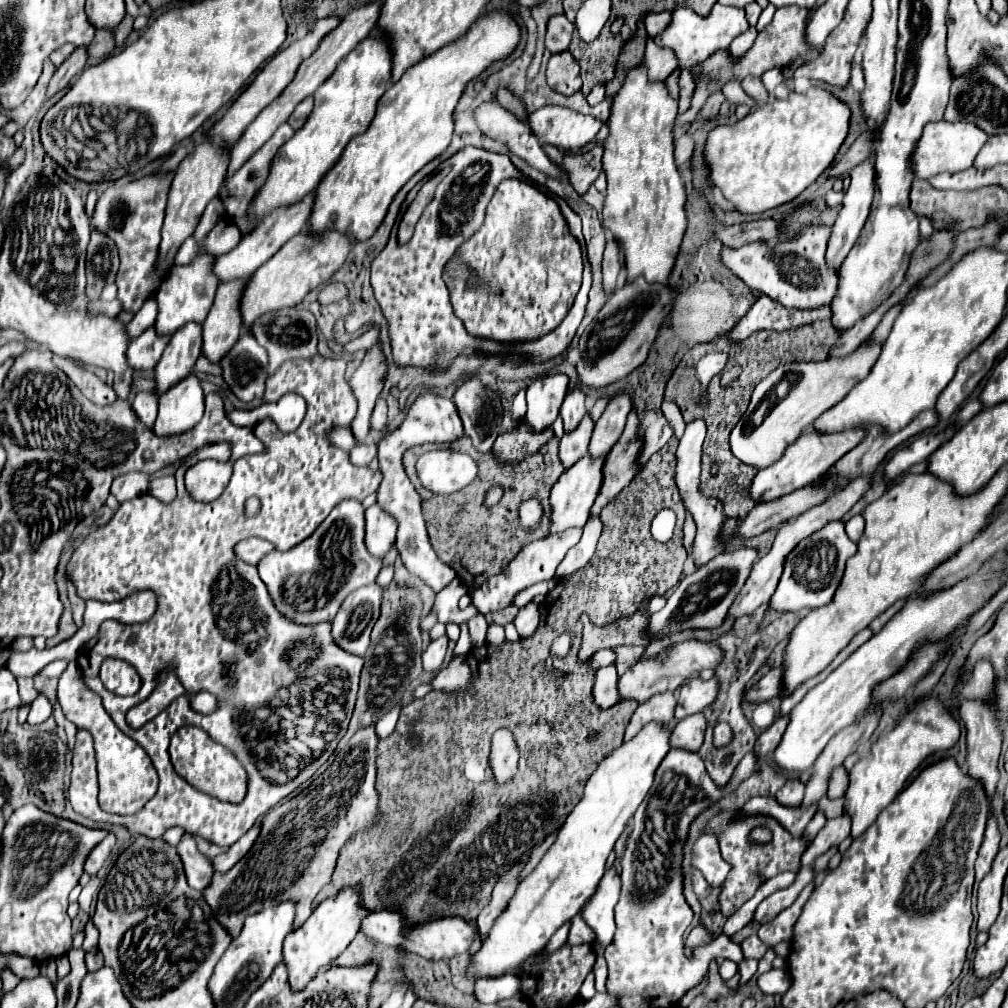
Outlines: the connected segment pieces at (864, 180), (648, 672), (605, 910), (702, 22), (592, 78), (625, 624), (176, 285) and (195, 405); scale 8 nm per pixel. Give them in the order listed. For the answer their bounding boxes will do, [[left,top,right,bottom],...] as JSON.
[[826,157,876,269],[618,639,724,703],[582,867,620,957],[654,3,748,65],[570,33,618,95],[580,601,650,661],[156,253,218,335],[152,375,204,437]]

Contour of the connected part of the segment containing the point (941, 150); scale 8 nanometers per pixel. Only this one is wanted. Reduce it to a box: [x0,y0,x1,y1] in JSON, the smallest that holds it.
[912,121,988,179]

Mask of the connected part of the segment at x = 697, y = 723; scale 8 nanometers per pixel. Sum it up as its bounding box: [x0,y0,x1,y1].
[670,713,706,751]

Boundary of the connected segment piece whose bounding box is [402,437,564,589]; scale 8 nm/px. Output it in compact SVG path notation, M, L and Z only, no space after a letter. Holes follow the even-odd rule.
M466 437L450 443L448 447L454 451L460 451L460 453L468 453L474 461L478 461L478 477L472 481L472 485L468 485L466 489L462 489L458 493L436 495L420 485L416 469L414 469L420 449L416 449L416 447L408 449L406 455L402 457L402 463L404 463L404 469L410 475L414 487L422 495L424 519L426 519L426 527L430 531L430 543L432 543L438 559L442 563L450 565L466 587L476 589L486 577L500 573L518 555L518 551L524 545L548 535L548 529L546 529L546 527L550 527L548 495L550 495L554 481L562 475L564 469L562 469L562 461L558 459L558 439L556 437L550 439L534 455L530 455L518 463L498 461L492 451L478 453L476 449L470 447L470 441ZM492 485L500 485L504 489L504 495L498 505L486 507L484 495ZM532 497L540 497L540 501L544 505L544 519L542 519L542 527L536 533L526 533L518 525L518 507L520 507L520 503L528 501Z

